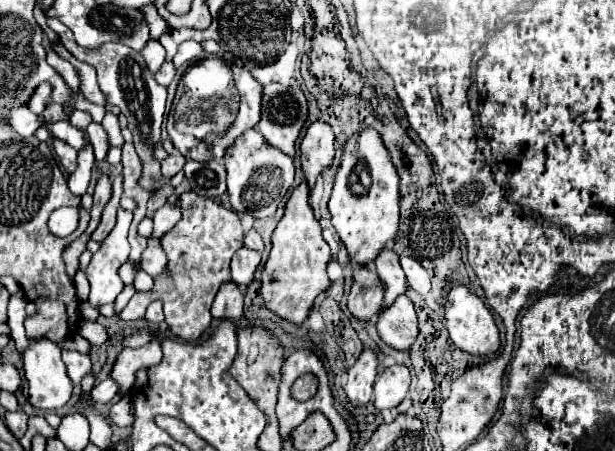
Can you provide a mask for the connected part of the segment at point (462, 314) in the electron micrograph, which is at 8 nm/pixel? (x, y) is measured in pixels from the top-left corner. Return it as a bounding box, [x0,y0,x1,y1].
[443,283,499,355]

